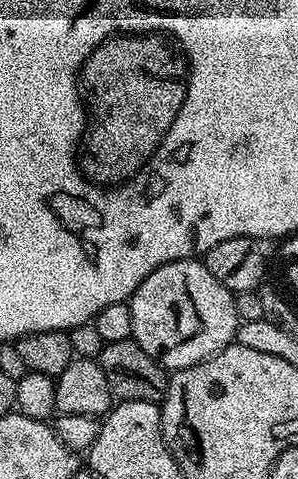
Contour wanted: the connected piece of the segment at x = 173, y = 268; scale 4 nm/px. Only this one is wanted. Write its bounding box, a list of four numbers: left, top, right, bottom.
[128,260,239,371]

